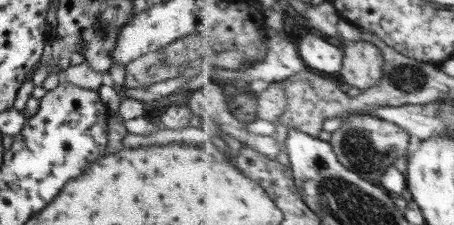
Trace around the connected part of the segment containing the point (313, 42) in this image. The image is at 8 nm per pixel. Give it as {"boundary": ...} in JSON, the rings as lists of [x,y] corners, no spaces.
{"boundary":[[[312,32],[306,34],[298,45],[300,56],[308,68],[323,73],[340,73],[343,66],[344,51],[330,44],[323,37]]]}

